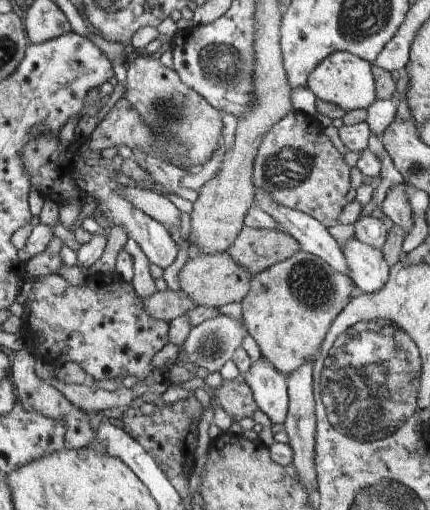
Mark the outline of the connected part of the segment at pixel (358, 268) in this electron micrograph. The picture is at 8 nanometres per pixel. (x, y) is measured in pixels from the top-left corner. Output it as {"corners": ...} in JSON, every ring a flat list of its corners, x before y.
{"corners":[[355,237,341,246,348,262,349,278,363,293,374,294,384,288,390,276,389,265,380,249,362,244]]}

